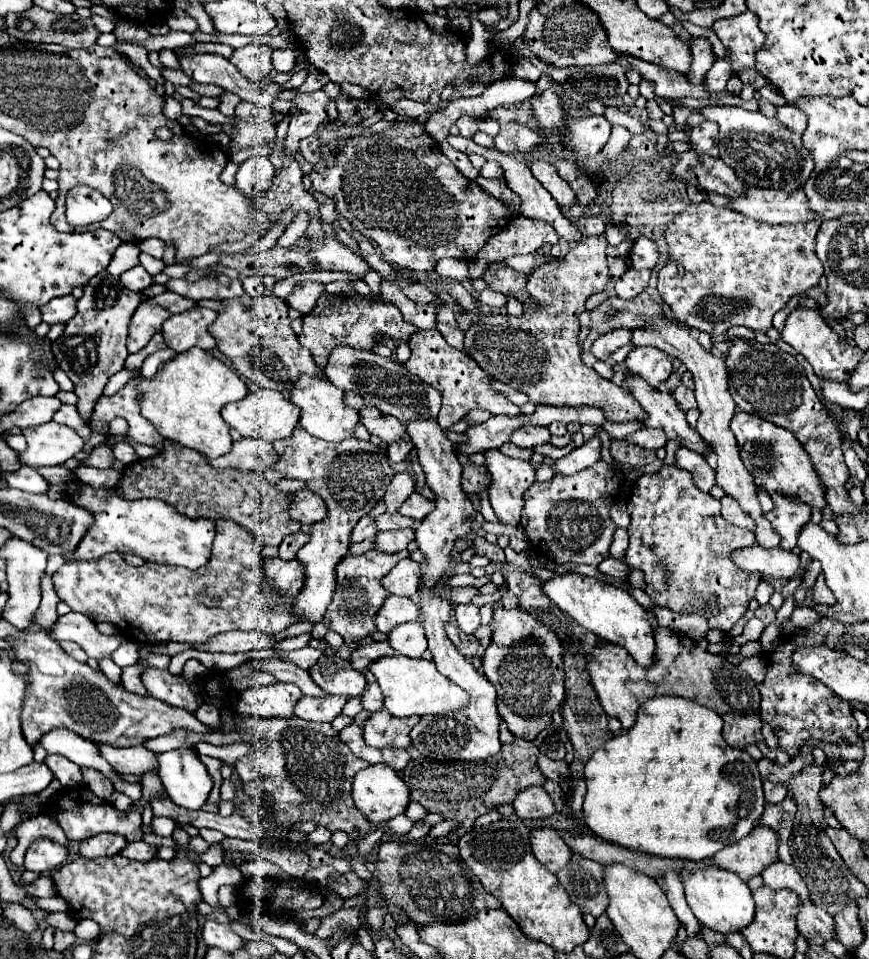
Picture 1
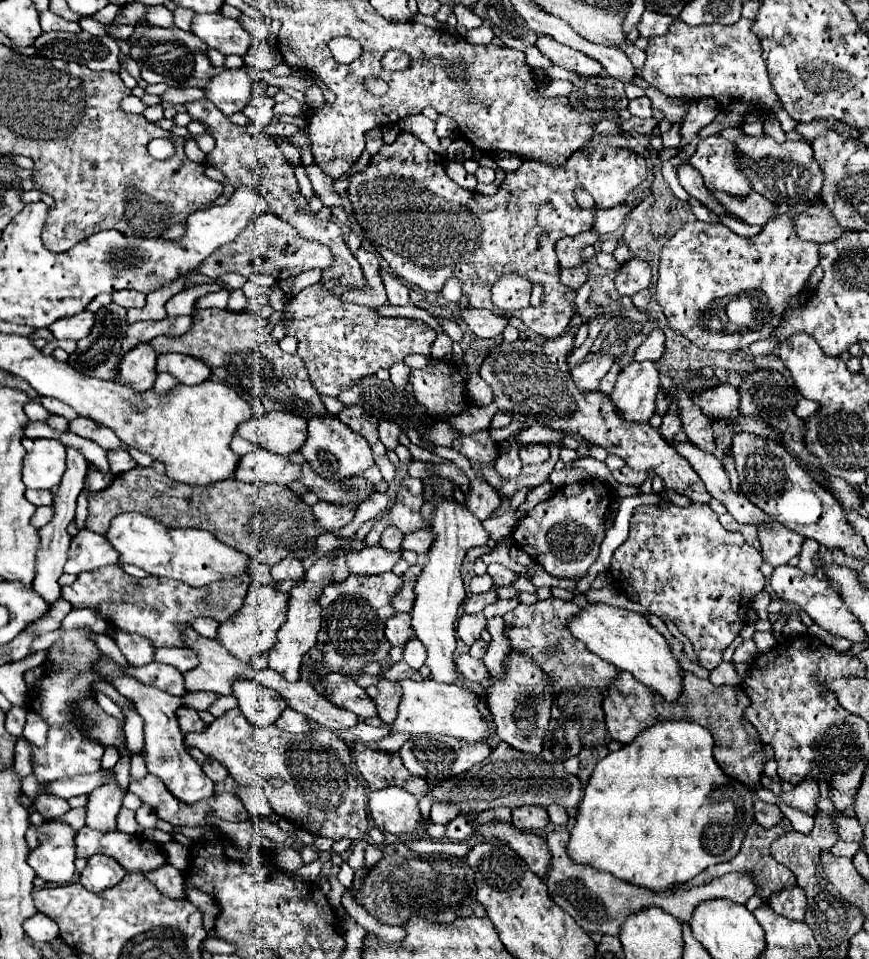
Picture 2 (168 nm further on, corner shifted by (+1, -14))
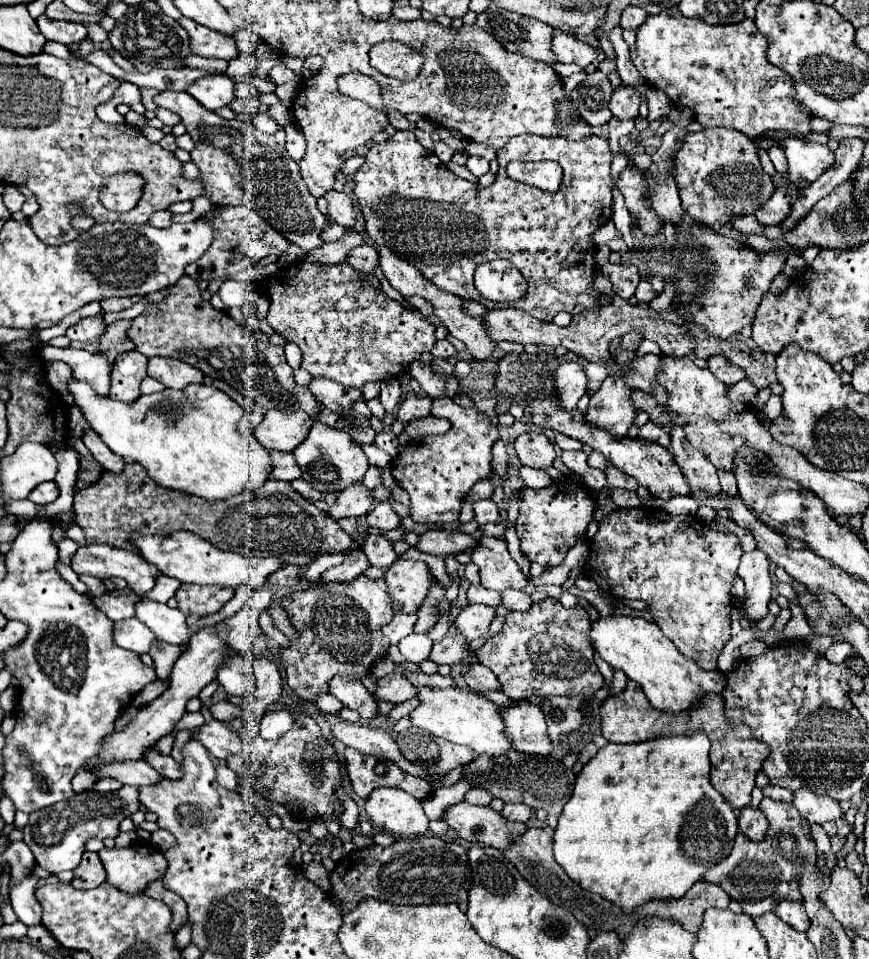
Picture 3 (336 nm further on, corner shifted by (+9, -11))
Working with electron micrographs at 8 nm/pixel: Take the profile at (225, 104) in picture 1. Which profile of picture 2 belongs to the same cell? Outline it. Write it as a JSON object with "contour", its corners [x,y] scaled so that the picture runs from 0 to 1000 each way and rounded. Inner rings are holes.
{"contour":[[[283,70],[265,72],[265,74],[249,78],[235,91],[235,99],[258,120],[267,120],[283,112],[283,107],[290,101],[290,89],[292,89],[292,82],[285,78]]]}

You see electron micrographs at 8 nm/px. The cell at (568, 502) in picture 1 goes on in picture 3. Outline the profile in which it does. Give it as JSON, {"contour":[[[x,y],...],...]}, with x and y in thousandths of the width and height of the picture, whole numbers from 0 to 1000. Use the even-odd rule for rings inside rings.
{"contour":[[[635,503],[628,509],[612,511],[601,509],[601,528],[594,542],[594,557],[598,571],[610,586],[619,586],[626,592],[644,590],[651,576],[674,557],[677,546],[684,540],[686,521],[674,505],[670,503]]]}

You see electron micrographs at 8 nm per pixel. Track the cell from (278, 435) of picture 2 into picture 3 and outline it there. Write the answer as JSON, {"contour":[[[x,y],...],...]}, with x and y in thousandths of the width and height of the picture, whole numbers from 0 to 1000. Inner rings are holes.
{"contour":[[[308,428],[304,432],[304,438],[292,446],[295,459],[306,469],[322,469],[322,471],[336,471],[352,455],[359,444],[359,436],[352,430],[325,430],[325,428]]]}

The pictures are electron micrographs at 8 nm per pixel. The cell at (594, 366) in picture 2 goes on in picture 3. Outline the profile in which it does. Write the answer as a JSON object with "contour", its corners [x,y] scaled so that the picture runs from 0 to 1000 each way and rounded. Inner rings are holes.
{"contour":[[[649,377],[640,386],[638,396],[640,396],[640,405],[644,409],[647,425],[658,428],[663,423],[663,419],[674,411],[677,394],[674,394],[672,382],[665,377]]]}

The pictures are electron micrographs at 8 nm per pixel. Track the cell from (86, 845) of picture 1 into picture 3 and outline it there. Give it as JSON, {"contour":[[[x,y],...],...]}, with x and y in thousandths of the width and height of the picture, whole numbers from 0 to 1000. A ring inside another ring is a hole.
{"contour":[[[97,888],[94,899],[85,907],[83,924],[90,928],[106,928],[122,920],[122,907],[110,888]]]}

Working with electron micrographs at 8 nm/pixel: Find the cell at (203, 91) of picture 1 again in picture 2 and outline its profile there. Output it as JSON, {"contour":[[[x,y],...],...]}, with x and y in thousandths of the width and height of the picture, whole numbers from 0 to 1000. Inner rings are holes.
{"contour":[[[193,93],[191,97],[184,99],[186,105],[193,105],[193,107],[216,107],[216,105],[228,105],[235,101],[235,95],[232,93]]]}

